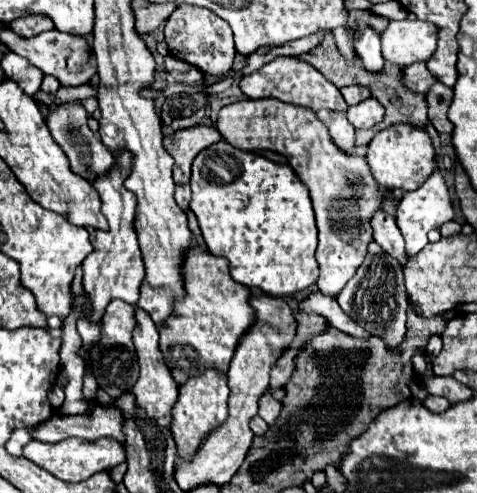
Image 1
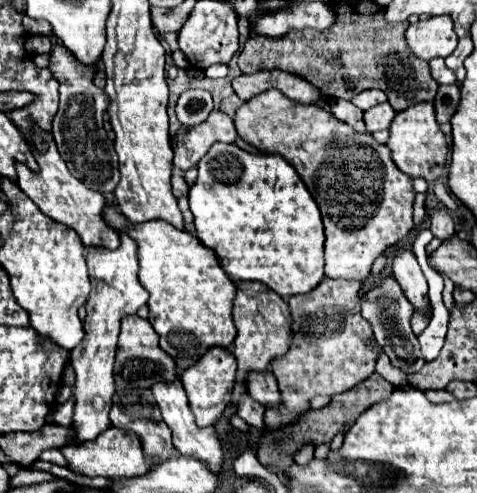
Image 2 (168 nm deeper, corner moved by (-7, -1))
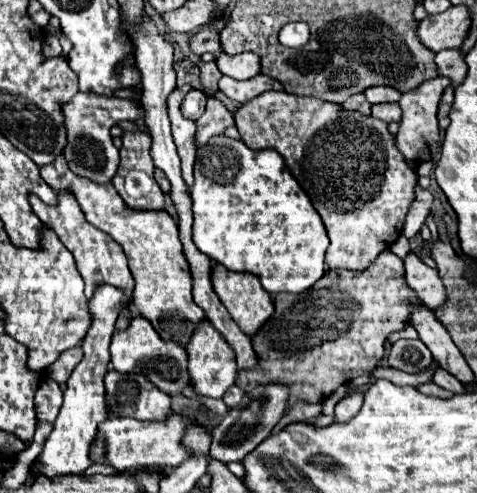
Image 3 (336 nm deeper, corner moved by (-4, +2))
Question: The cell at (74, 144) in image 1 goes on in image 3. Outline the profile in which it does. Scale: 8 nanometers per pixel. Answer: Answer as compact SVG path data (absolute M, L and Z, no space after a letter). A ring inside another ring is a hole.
M78 92L68 104L64 104L66 128L68 128L68 148L64 150L64 158L68 160L74 174L94 180L98 184L106 184L114 178L120 160L118 154L110 154L110 147L115 147L110 128L120 120L142 120L144 108L132 100L108 98L108 96L88 96Z

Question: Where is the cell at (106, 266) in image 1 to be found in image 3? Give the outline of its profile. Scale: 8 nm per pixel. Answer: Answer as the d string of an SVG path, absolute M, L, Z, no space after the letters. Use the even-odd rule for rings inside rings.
M100 286L94 292L94 298L88 302L92 312L92 324L90 330L82 342L84 360L74 368L72 376L68 378L68 388L64 392L64 404L60 408L60 414L54 422L54 428L50 436L46 438L46 444L38 458L34 460L34 466L30 470L30 476L58 476L58 474L84 474L86 468L92 466L90 460L90 446L96 440L98 424L108 420L108 406L106 406L106 390L104 390L104 376L108 372L110 362L110 340L114 334L114 322L120 314L120 308L124 304L124 292L112 286Z

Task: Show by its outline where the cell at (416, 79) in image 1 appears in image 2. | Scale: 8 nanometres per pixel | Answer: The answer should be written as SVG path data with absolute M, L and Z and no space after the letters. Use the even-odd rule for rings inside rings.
M431 59L429 67L431 67L431 75L437 83L457 83L455 73L449 71L449 67L445 65L443 59Z

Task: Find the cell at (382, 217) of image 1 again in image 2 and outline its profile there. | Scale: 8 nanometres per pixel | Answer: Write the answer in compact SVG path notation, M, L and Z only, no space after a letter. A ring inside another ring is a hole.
M399 249L393 255L393 275L403 287L407 299L411 299L415 309L429 309L429 297L427 297L427 279L417 263L417 257L413 251Z

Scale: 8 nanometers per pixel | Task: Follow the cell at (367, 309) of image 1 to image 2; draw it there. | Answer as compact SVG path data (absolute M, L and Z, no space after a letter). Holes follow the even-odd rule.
M383 277L379 285L363 291L359 309L361 309L361 317L371 323L375 341L381 345L381 349L387 353L387 357L391 359L391 363L395 367L399 367L403 373L411 375L411 373L417 373L425 365L423 355L419 351L417 335L411 329L413 305L407 299L407 295L403 293L403 289L399 287L399 283L395 281L395 277Z

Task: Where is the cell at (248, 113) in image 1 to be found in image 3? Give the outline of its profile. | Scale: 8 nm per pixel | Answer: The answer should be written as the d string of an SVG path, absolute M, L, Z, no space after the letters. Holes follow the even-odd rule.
M264 92L264 96L244 102L236 110L234 120L242 142L252 150L276 150L312 200L330 236L330 246L326 252L326 264L330 268L362 272L376 260L380 252L388 250L396 242L402 232L406 212L414 202L416 174L408 168L404 156L400 156L396 140L384 120L362 116L356 110L348 110L346 114L340 104L308 96L294 96L288 92Z

